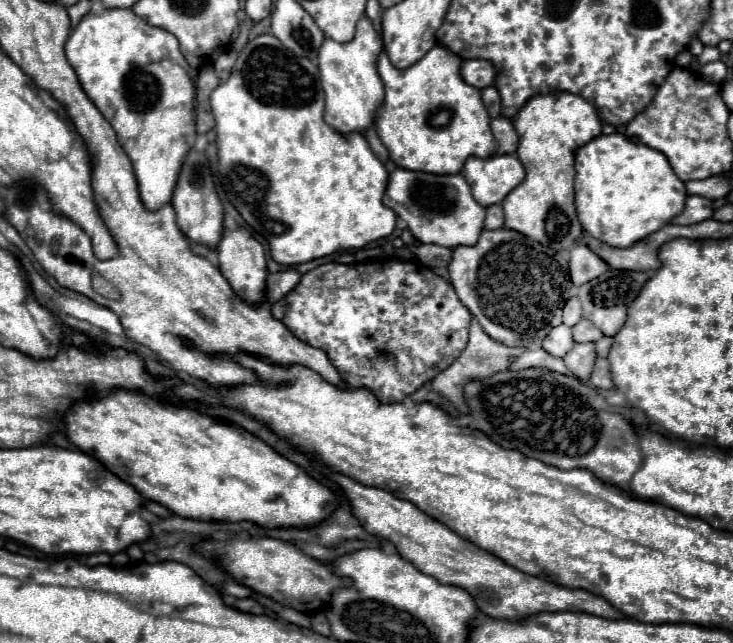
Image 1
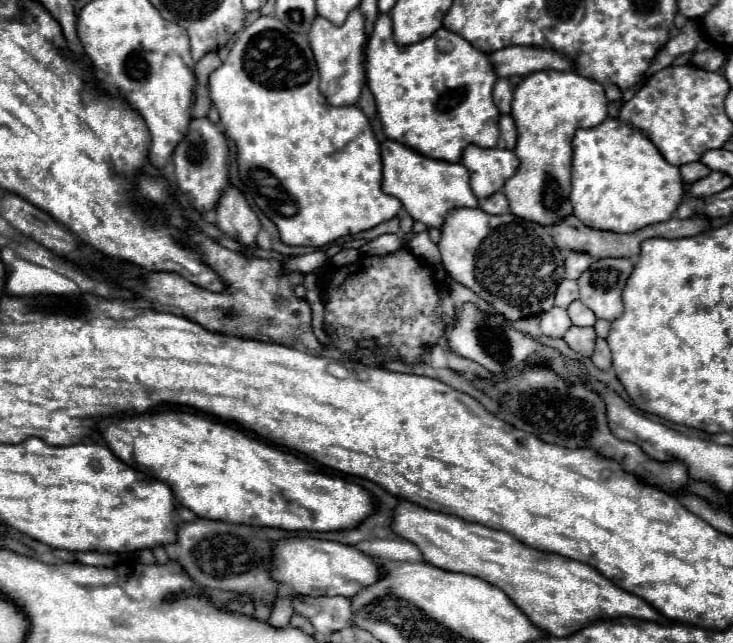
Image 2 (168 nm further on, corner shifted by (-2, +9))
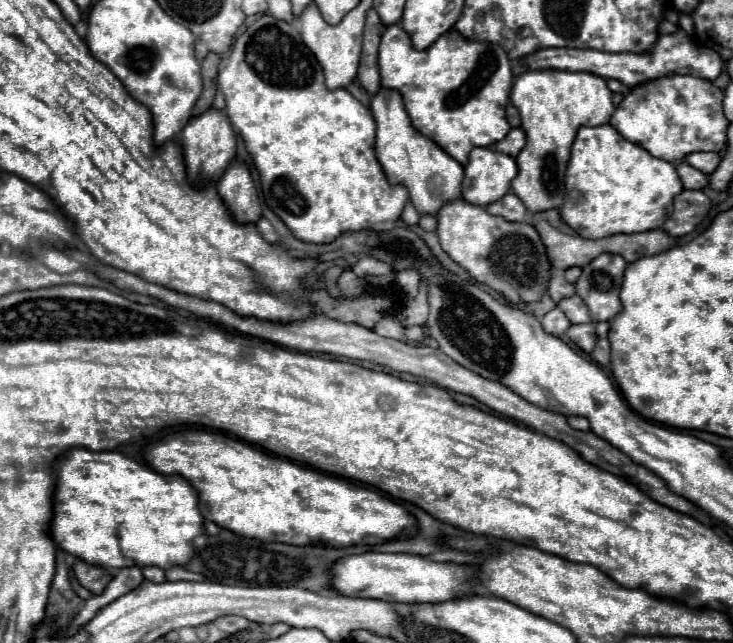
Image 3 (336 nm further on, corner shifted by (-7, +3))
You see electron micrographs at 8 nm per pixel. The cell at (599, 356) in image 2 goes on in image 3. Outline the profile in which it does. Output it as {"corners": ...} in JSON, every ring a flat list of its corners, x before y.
{"corners":[[600,338,600,340,596,342,594,352,592,352,590,356,592,356,592,360,598,362,600,366,608,366,608,364,610,364,610,342,608,342,606,338]]}

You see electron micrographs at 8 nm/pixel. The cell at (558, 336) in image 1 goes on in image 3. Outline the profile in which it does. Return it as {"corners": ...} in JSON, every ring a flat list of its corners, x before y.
{"corners":[[554,308,542,318,542,328,552,336,562,336,570,328,570,320,566,320,566,314,560,308]]}

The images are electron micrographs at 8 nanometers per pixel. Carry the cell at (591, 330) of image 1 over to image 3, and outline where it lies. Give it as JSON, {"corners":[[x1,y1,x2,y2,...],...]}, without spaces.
{"corners":[[572,296,570,300,562,300,562,304,558,304,558,308,562,308,562,312,568,316,568,320,572,324,588,324,590,320,590,312,586,308,586,304,582,302,580,296]]}

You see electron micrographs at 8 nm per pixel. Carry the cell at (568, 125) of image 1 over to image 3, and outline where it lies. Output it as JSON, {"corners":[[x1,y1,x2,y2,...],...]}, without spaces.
{"corners":[[530,70,518,76,510,94,512,104,522,118,522,130,526,132,526,146,516,156,518,176,512,180,512,192,524,202,524,206,536,214,546,210,560,210,566,192,566,166,574,136,580,126,608,124,614,114,612,92,606,80,590,72,560,72,560,70]]}

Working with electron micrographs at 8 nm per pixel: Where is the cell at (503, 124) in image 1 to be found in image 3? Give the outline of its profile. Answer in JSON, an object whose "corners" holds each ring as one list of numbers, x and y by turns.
{"corners":[[512,128,504,140,494,144,494,150,516,158,518,152,524,148,524,144,526,144,526,134,522,132,522,128]]}

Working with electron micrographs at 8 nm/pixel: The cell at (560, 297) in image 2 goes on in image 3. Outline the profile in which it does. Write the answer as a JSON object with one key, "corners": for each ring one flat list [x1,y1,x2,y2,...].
{"corners":[[554,276,554,280,550,280,550,298,558,304,560,300,564,300,564,298,570,298,570,296,574,296,576,294,576,286,574,284,570,284,566,278,562,278,562,276]]}

